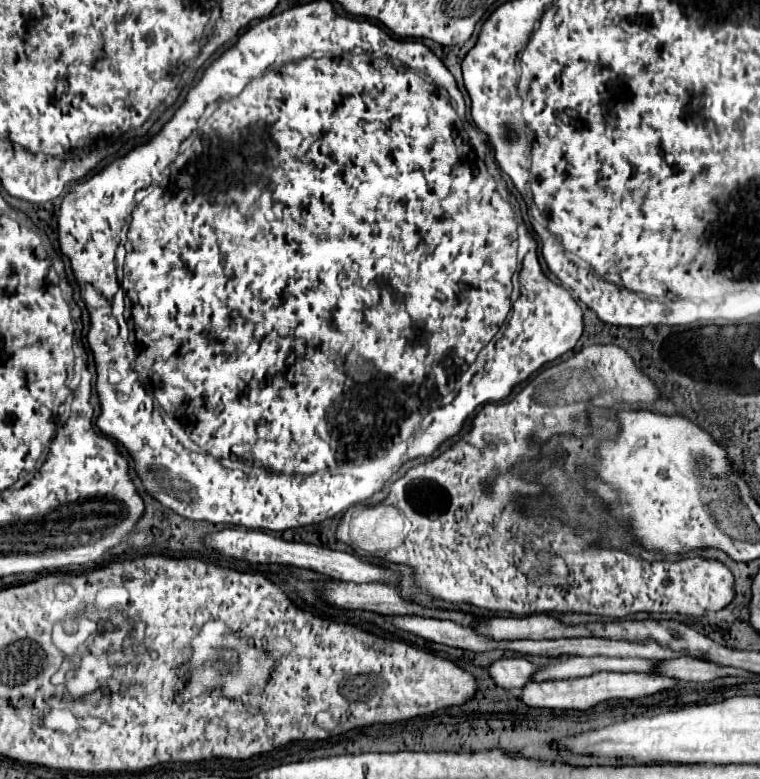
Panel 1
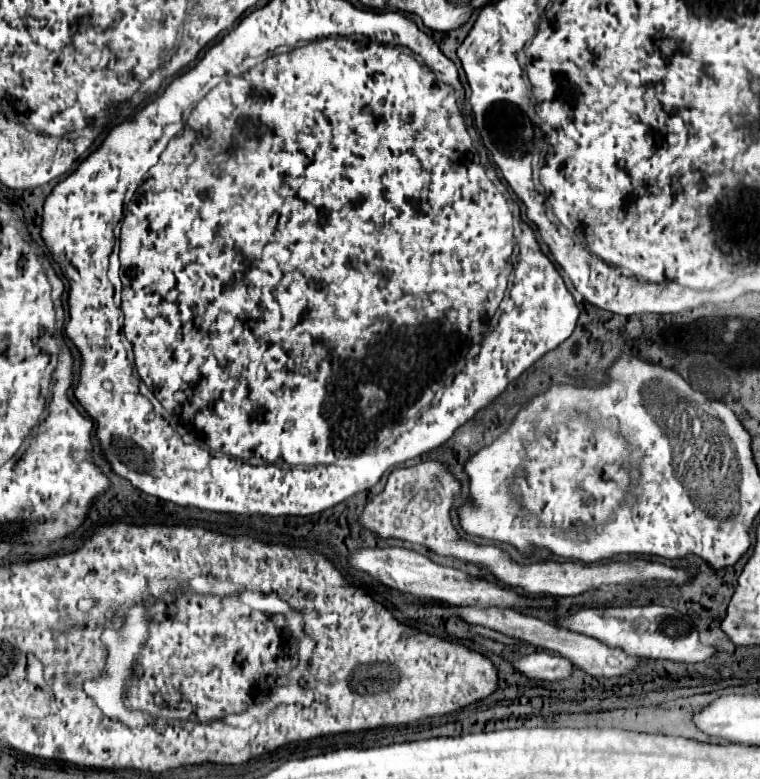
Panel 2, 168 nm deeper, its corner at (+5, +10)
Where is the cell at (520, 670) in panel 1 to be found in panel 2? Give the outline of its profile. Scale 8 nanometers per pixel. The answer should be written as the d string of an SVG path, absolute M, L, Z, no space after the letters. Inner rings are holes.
M534 652L520 656L510 662L514 672L526 676L526 678L538 678L538 680L562 680L570 676L572 664L558 656L548 652Z

